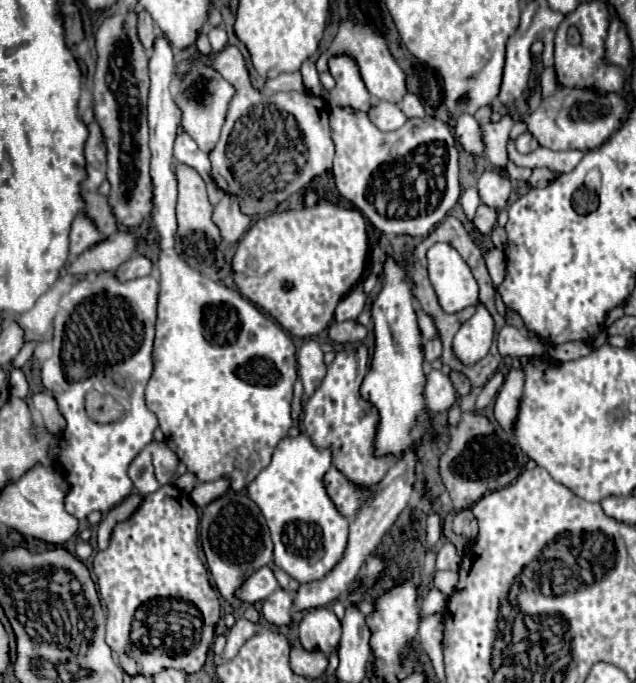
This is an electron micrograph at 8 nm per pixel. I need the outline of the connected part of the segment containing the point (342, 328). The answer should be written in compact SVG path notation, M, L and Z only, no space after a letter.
M346 320L346 322L332 322L328 334L334 342L358 342L366 338L368 330L356 320Z

